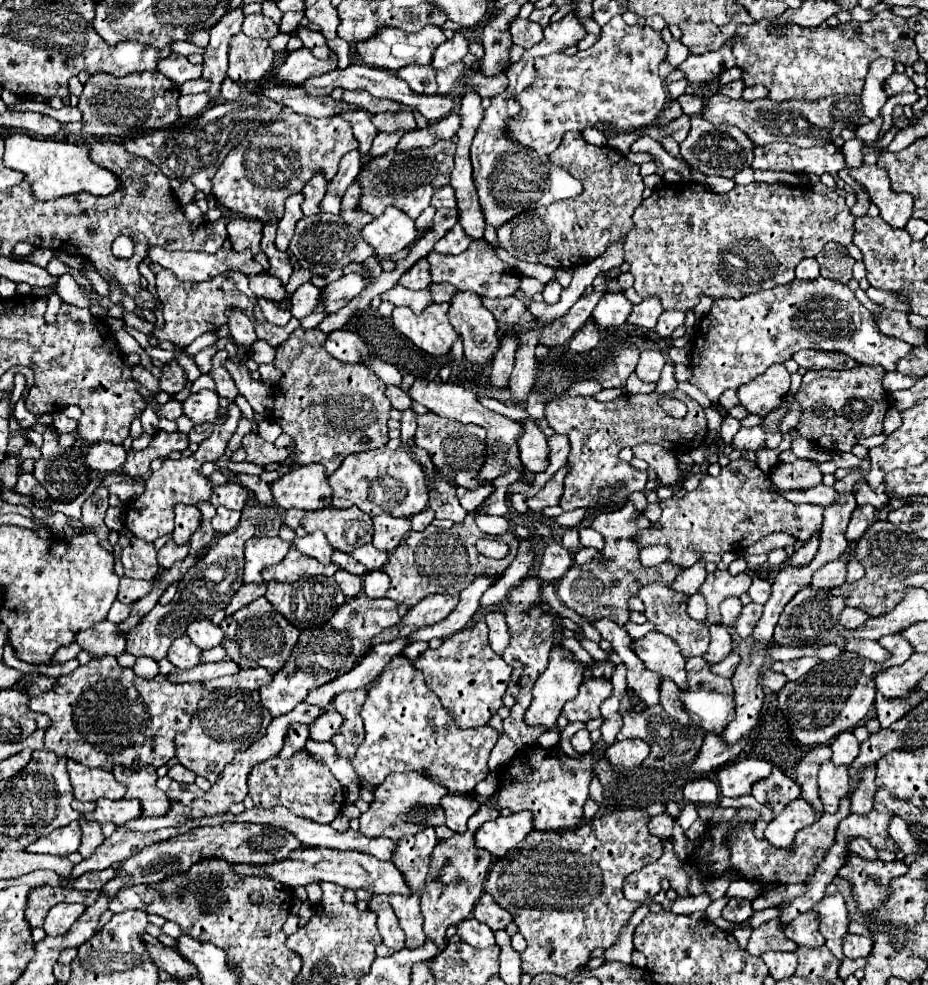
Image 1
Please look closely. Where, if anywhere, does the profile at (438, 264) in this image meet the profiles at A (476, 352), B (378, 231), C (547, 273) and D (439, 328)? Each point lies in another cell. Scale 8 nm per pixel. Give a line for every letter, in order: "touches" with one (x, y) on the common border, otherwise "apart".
A: touches (470, 290)
B: apart
C: touches (505, 262)
D: apart

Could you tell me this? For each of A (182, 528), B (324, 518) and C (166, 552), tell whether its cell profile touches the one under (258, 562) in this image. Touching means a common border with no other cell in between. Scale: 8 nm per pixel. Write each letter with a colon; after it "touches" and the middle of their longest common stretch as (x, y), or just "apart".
A: apart
B: apart
C: apart

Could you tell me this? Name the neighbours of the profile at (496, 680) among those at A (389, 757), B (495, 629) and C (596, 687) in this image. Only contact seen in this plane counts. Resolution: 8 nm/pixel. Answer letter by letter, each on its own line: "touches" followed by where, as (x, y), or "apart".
A: touches (442, 703)
B: touches (488, 639)
C: apart

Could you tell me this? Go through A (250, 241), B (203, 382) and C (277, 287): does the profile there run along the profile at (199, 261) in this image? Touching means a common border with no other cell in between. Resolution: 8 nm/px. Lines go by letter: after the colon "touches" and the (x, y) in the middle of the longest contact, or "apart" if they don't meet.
A: touches (252, 256)
B: apart
C: touches (255, 274)

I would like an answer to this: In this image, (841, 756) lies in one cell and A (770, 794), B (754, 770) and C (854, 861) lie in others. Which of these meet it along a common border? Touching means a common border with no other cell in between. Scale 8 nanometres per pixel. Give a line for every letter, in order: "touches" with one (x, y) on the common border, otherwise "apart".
A: apart
B: apart
C: apart

